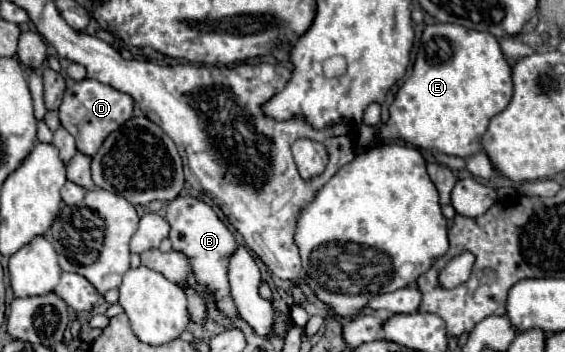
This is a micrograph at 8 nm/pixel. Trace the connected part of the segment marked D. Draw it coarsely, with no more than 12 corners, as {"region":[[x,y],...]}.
{"region":[[95,79],[69,87],[61,125],[97,153],[133,117],[133,99]]}

